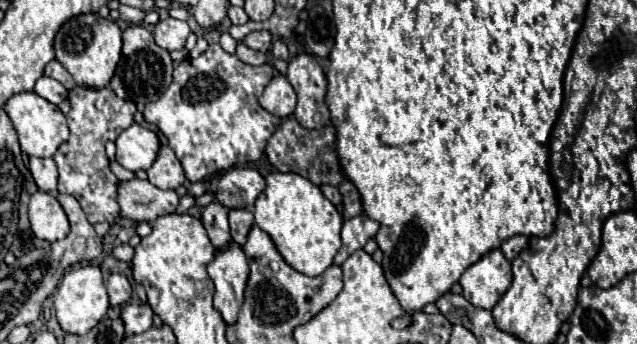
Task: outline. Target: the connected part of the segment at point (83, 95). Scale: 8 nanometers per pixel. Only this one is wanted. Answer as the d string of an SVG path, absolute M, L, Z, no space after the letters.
M74 88L68 94L70 98L70 112L68 112L68 128L70 128L70 138L56 150L52 156L60 178L58 178L58 192L60 194L70 194L74 196L88 222L108 222L114 224L114 220L120 216L120 208L116 202L116 184L118 178L112 174L108 166L108 156L104 152L104 144L108 140L116 140L122 130L126 130L134 122L134 112L136 106L128 100L122 100L114 94L114 90L102 88L102 90L92 90L92 88Z

